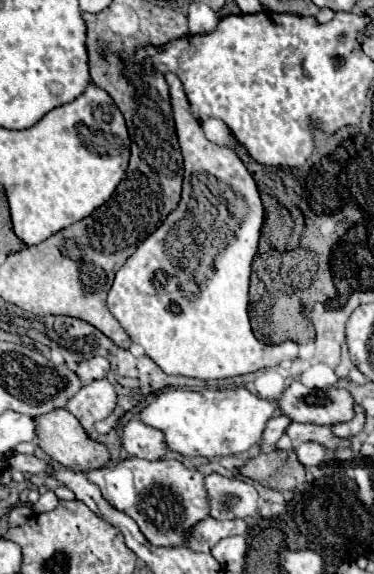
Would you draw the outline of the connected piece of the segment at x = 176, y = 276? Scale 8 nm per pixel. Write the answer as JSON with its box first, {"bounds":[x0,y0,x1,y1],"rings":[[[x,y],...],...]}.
{"bounds":[107,73,341,392],"rings":[[[167,73],[165,79],[171,91],[173,117],[175,117],[177,137],[179,137],[183,163],[185,163],[183,193],[175,211],[167,215],[167,219],[137,247],[137,251],[117,271],[109,297],[107,297],[109,311],[127,331],[131,341],[141,345],[145,353],[167,375],[185,375],[185,377],[194,378],[195,387],[187,387],[193,391],[203,391],[207,388],[223,390],[244,387],[244,376],[237,376],[243,377],[243,383],[239,385],[219,387],[219,381],[229,381],[229,379],[237,379],[235,375],[246,375],[275,367],[280,368],[280,375],[285,377],[283,392],[291,381],[303,382],[310,389],[341,386],[337,385],[341,379],[337,380],[335,375],[329,375],[329,373],[335,373],[335,369],[315,357],[314,341],[311,346],[310,344],[300,345],[297,357],[297,343],[285,341],[279,345],[265,345],[257,341],[257,337],[253,335],[249,313],[247,313],[247,305],[249,305],[247,291],[249,291],[251,259],[257,251],[259,233],[263,225],[263,205],[257,193],[257,185],[233,149],[221,147],[205,137],[199,121],[189,111],[191,107],[183,91],[181,79],[175,73]]]}

